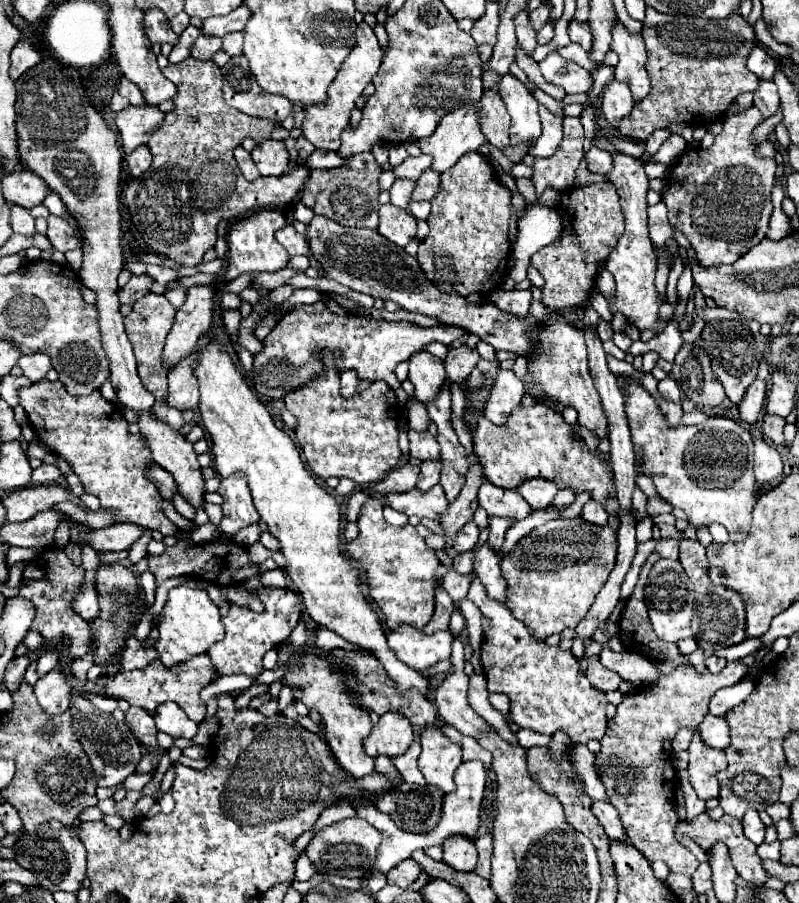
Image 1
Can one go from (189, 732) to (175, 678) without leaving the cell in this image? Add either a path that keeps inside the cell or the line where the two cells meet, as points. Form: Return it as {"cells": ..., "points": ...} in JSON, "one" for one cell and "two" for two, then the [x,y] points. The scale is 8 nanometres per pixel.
{"cells":"two","points":[[154,713],[162,703],[173,701],[186,712],[188,717],[191,717],[199,724]]}

